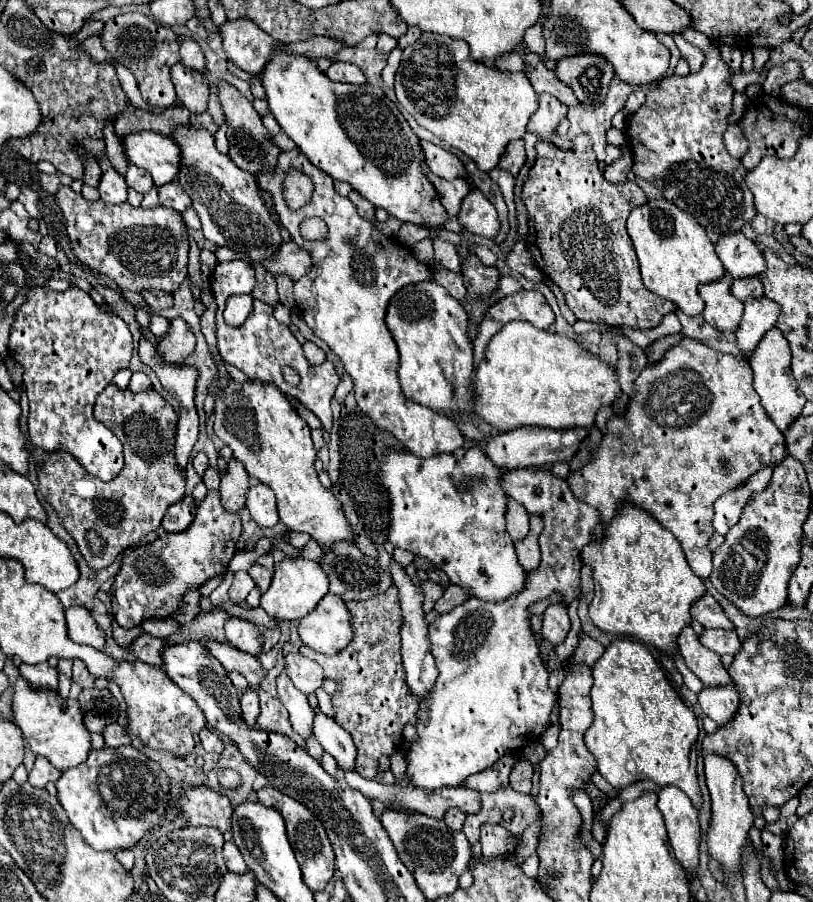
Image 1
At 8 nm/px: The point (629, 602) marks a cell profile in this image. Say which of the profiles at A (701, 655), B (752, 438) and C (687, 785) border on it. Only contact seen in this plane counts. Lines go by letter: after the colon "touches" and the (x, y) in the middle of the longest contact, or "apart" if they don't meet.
A: touches (678, 636)
B: touches (662, 527)
C: touches (635, 640)

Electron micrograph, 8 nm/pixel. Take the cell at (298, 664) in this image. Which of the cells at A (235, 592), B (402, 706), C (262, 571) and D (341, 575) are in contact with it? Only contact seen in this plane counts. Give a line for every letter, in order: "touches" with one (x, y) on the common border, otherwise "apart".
A: apart
B: touches (314, 661)
C: apart
D: apart

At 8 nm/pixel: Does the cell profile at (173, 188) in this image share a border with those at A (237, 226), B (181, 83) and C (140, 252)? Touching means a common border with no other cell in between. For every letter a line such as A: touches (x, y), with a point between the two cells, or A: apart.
A: touches (185, 192)
B: apart
C: touches (171, 208)

